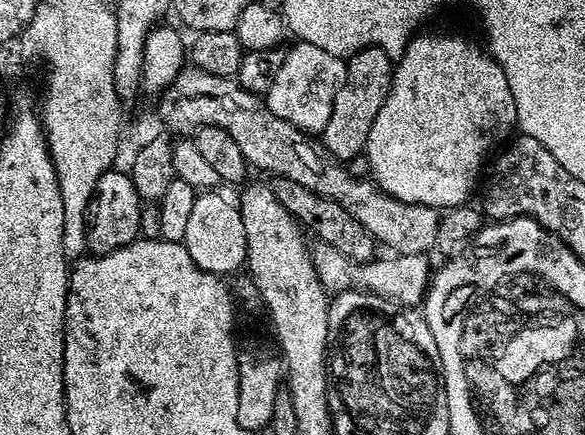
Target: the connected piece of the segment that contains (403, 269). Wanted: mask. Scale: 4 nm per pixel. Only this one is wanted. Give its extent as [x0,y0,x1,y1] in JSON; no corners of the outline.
[310,239,430,308]

